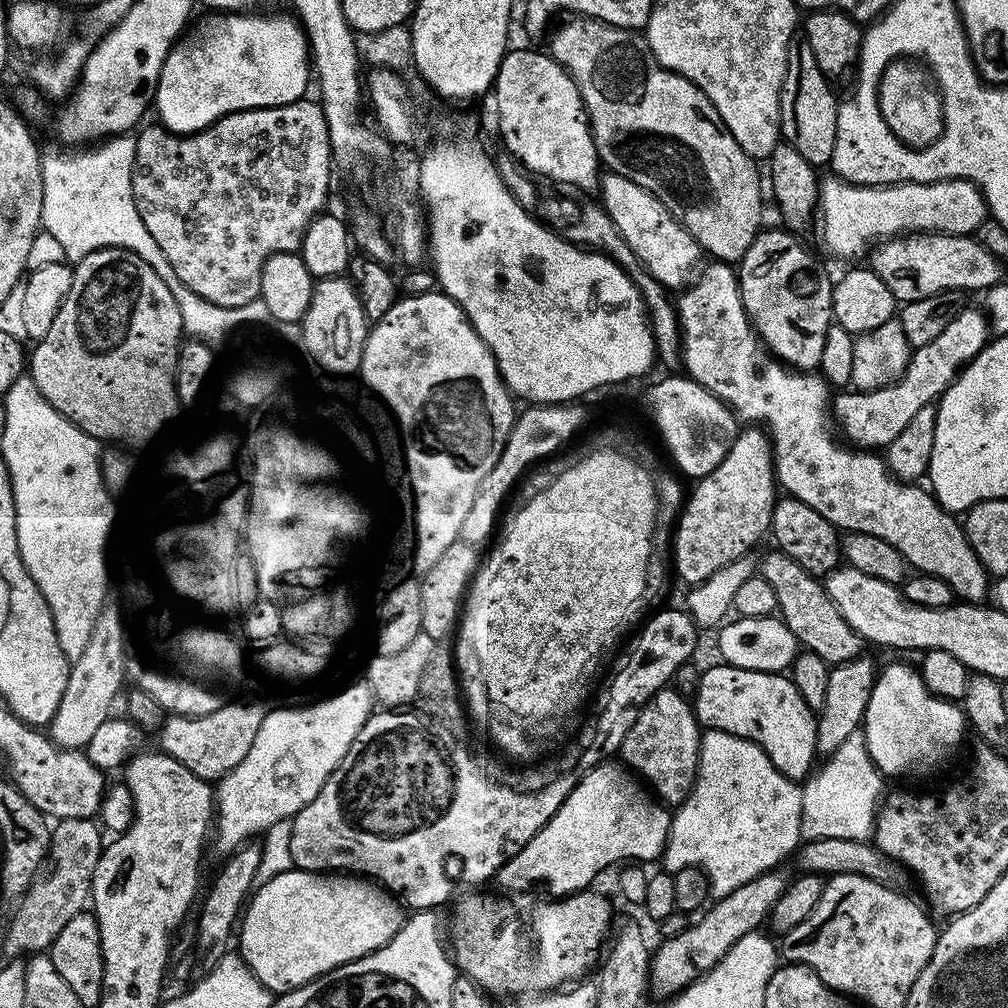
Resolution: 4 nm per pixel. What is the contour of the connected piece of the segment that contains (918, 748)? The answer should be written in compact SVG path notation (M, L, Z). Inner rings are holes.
M908 664L881 667L872 687L862 731L870 758L885 777L924 772L940 764L960 744L966 730L964 709L959 703L935 696L919 671Z

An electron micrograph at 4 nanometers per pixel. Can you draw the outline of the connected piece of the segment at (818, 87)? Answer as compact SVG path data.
M797 39L788 51L788 69L780 99L780 134L813 166L831 165L834 154L838 99L831 87L833 85L818 66L814 50L810 50L808 39Z

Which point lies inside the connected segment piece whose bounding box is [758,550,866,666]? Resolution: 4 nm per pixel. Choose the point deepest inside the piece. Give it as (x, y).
(803, 604)

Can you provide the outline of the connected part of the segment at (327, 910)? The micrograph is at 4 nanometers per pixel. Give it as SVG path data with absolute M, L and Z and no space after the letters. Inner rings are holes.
M293 870L286 874L278 874L278 878L270 878L270 882L266 882L266 886L256 888L251 893L250 899L243 909L242 919L238 924L238 940L240 936L238 954L246 962L246 966L250 971L256 975L258 982L262 982L262 986L266 986L268 991L273 994L283 994L291 992L294 988L301 988L304 984L317 980L320 976L325 976L327 972L333 972L338 966L349 964L351 960L357 960L382 946L386 946L386 942L390 942L390 938L394 938L394 934L398 934L398 930L404 924L405 919L406 912L401 901L397 900L391 892L367 878L361 878L355 874L325 874L323 872Z

